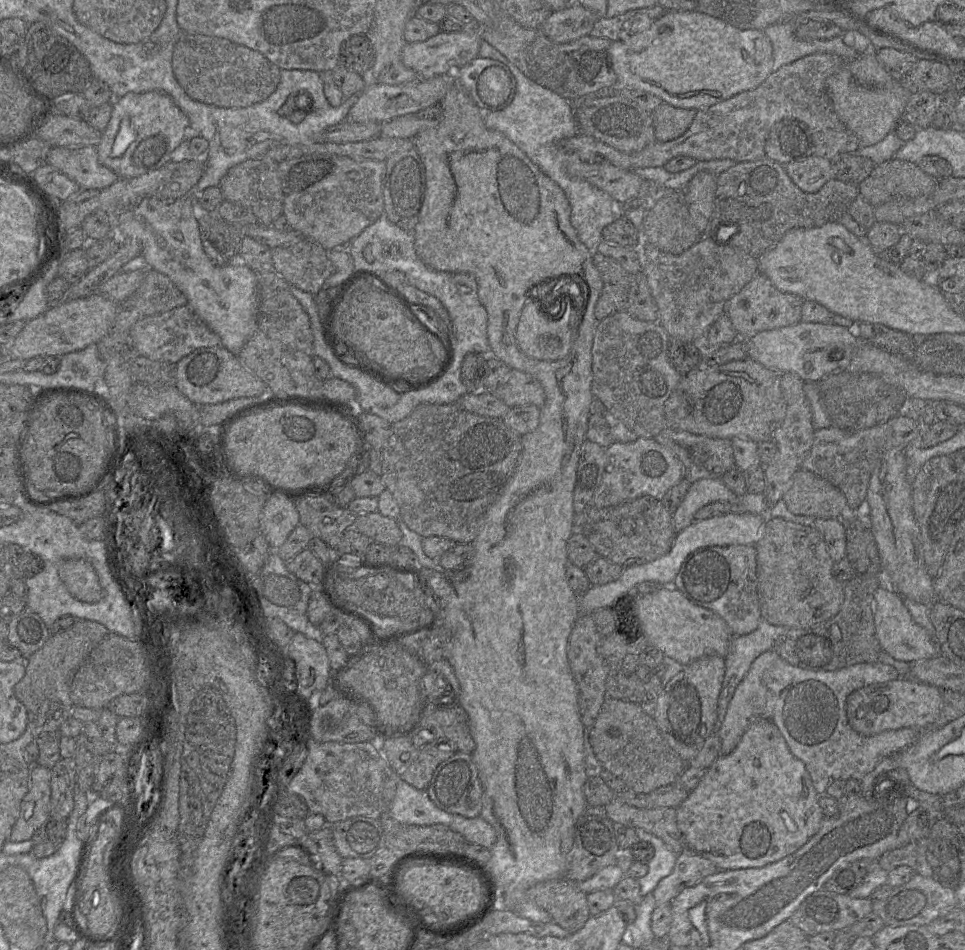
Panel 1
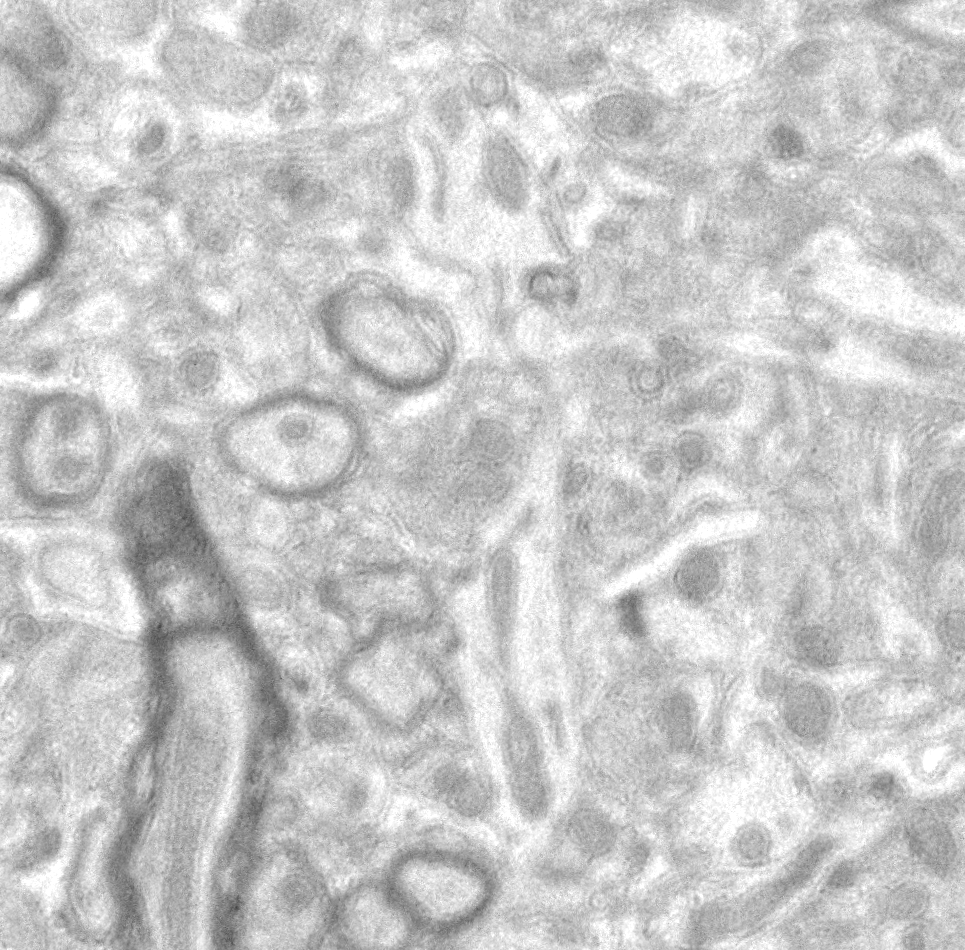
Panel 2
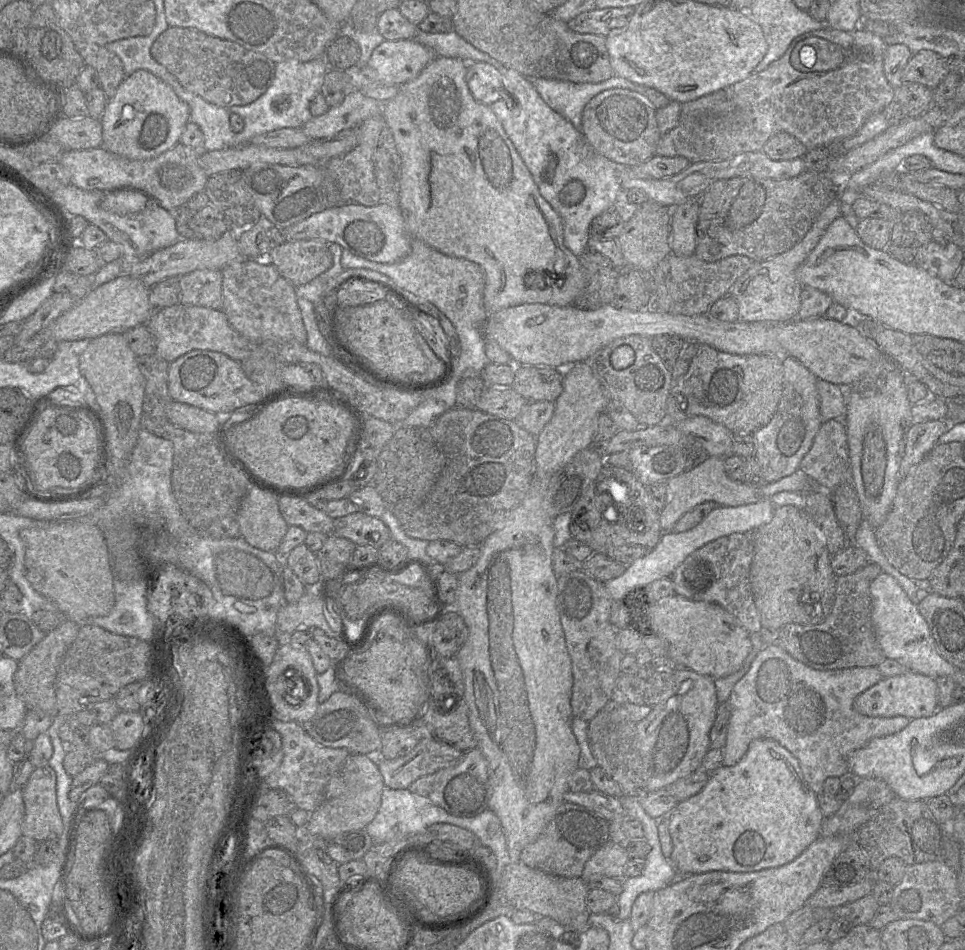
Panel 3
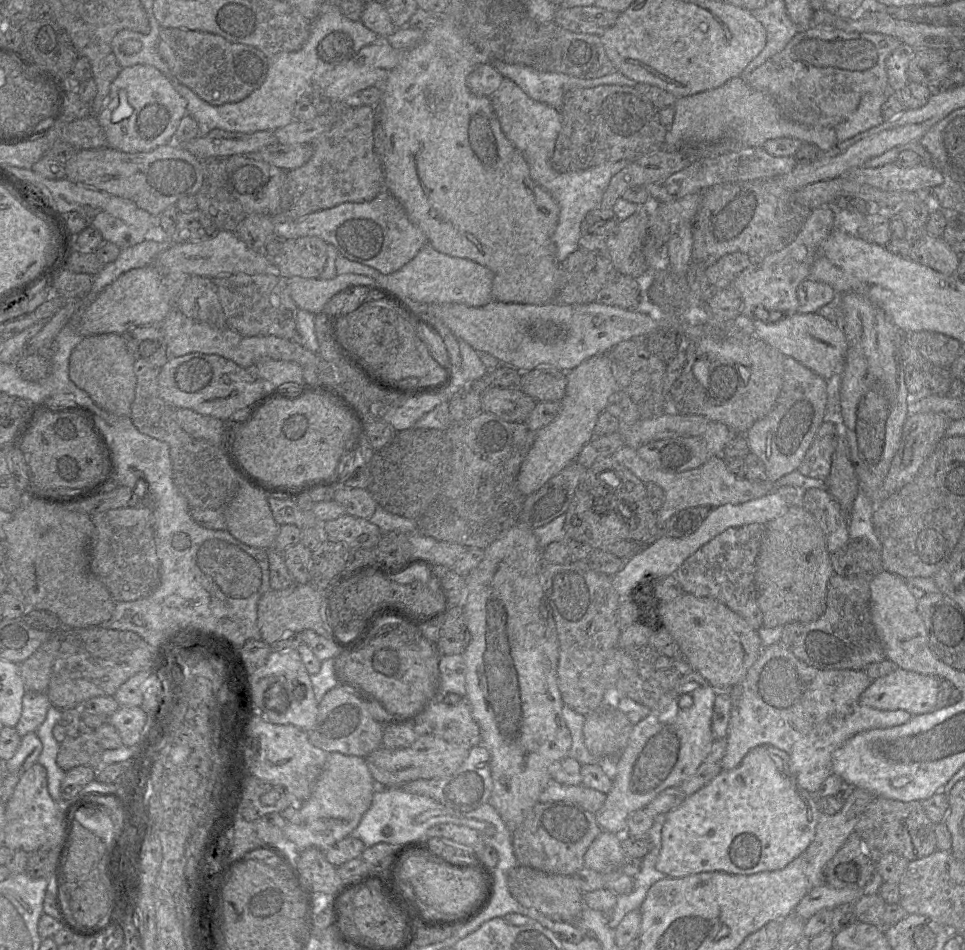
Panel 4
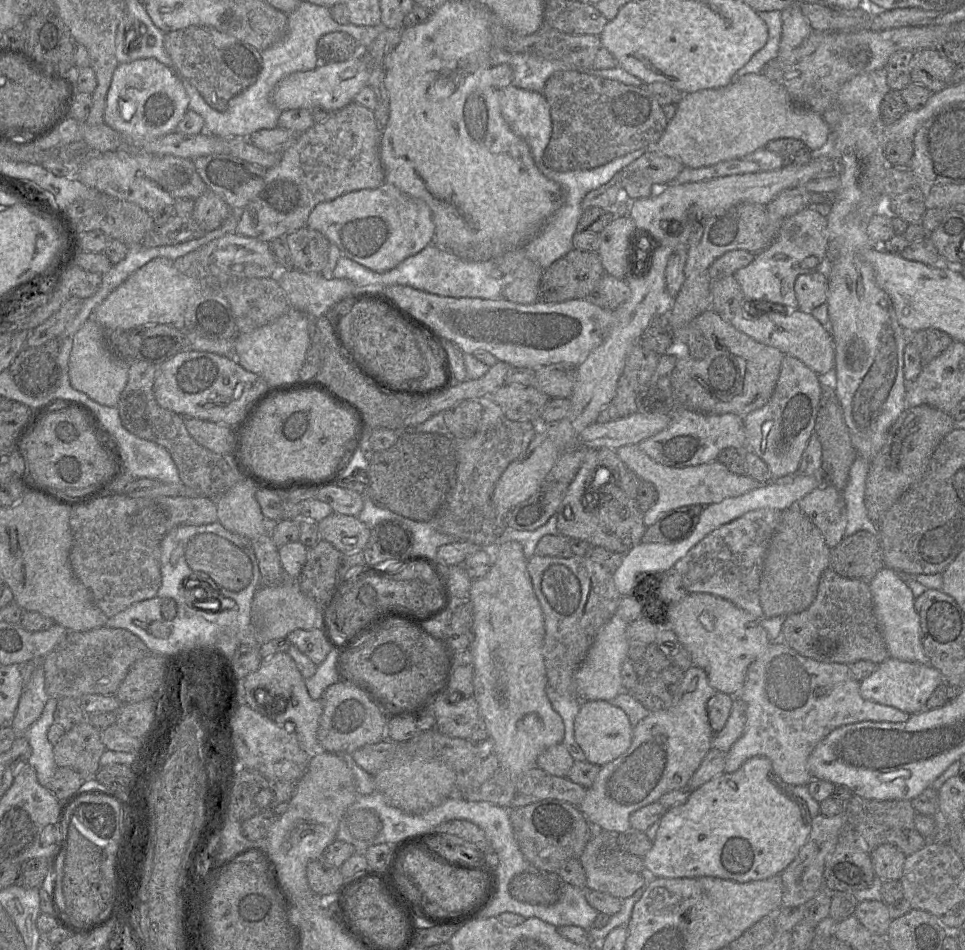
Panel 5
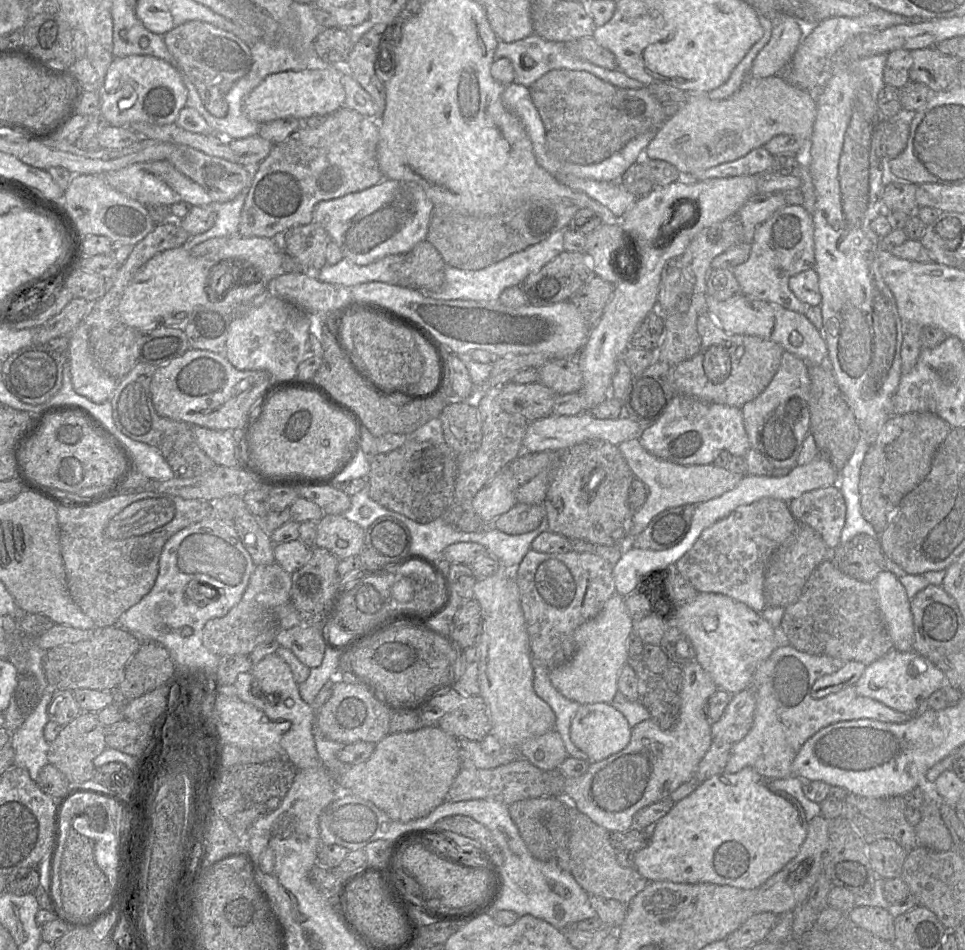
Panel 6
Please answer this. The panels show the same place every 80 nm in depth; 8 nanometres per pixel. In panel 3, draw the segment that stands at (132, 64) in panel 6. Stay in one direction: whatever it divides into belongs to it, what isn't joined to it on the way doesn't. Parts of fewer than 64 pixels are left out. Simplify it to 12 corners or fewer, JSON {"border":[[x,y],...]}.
{"border":[[147,70],[100,117],[105,150],[129,160],[179,143],[190,109]]}

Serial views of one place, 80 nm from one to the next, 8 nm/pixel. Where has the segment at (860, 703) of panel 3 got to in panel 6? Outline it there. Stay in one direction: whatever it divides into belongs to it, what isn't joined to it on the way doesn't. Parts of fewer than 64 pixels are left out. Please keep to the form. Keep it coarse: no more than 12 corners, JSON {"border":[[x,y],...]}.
{"border":[[893,648],[866,665],[861,696],[914,714],[945,684],[914,651]]}

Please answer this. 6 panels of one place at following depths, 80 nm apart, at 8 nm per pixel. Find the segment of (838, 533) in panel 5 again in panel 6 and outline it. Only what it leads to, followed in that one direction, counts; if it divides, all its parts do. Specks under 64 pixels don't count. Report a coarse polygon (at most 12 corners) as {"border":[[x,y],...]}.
{"border":[[838,485],[787,504],[831,551],[840,544],[846,505]]}

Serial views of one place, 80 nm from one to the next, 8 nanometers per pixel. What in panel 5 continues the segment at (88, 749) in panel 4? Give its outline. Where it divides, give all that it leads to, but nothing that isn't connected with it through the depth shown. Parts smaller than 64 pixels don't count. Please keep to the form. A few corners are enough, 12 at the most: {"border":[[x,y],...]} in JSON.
{"border":[[84,721],[53,745],[57,767],[84,780],[100,768],[101,730]]}

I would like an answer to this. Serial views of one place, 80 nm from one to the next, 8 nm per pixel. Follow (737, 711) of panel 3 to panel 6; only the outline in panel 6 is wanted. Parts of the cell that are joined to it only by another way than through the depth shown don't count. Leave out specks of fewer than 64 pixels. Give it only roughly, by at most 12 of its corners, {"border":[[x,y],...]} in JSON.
{"border":[[781,642],[753,675],[753,725],[725,772],[793,775],[830,724],[914,715],[854,685],[814,699],[844,661]]}

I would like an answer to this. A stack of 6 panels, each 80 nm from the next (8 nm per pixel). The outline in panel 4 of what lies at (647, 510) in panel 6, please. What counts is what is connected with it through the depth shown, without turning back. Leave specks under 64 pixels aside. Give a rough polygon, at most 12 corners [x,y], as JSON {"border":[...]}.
{"border":[[636,448],[612,457],[663,489],[658,528],[698,506],[742,504],[778,490],[735,476],[722,455],[679,473],[650,466]]}

